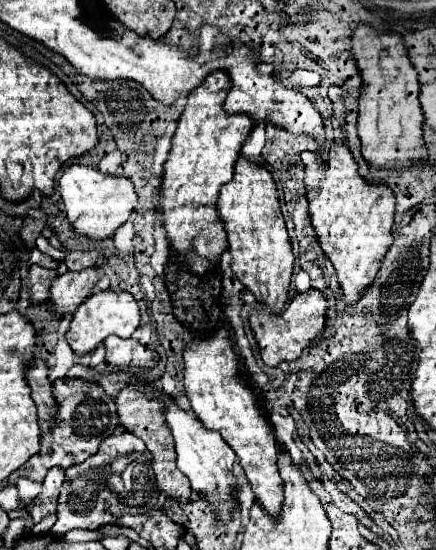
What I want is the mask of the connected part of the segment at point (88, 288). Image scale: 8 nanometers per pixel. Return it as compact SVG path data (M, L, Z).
M87 268L81 272L65 272L63 276L51 282L49 302L55 306L55 316L63 318L73 314L81 302L91 296L95 284L99 280L99 268Z

